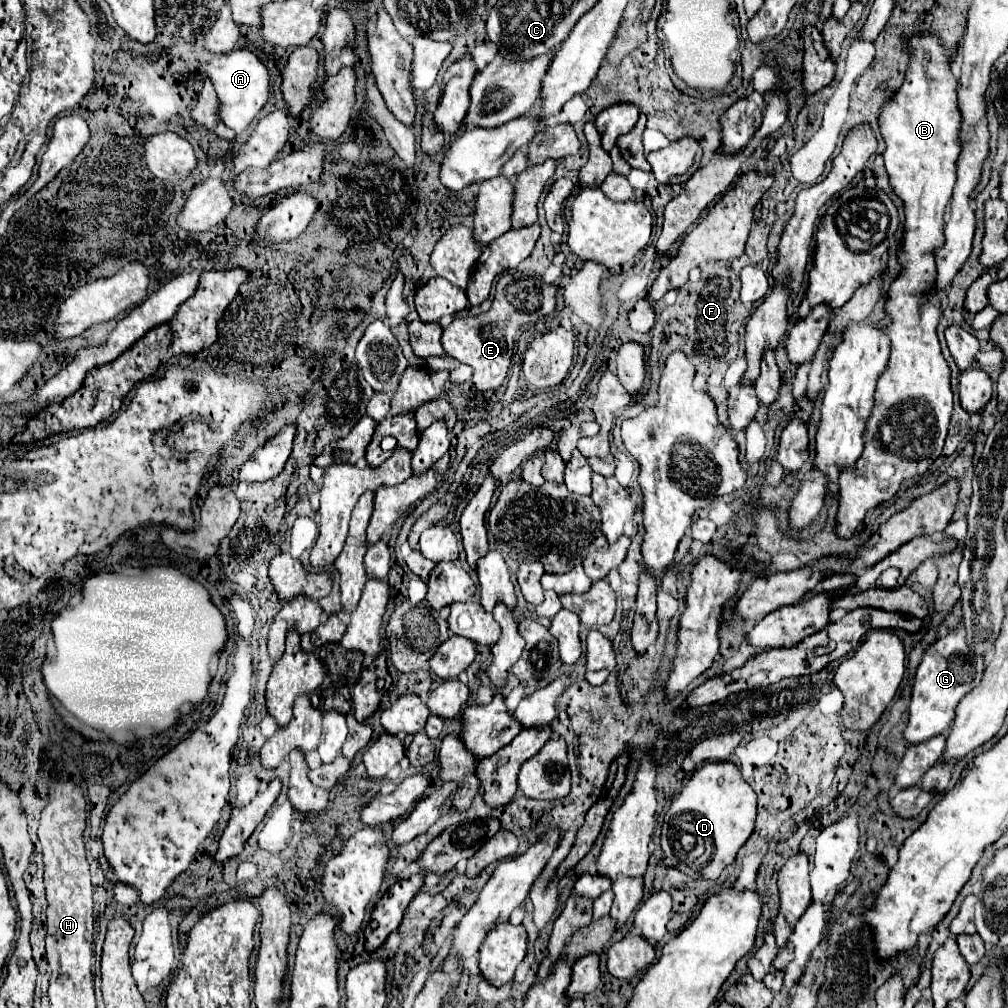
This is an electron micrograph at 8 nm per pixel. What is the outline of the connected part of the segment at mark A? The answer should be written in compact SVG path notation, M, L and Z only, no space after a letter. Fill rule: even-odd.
M233 50L229 54L213 56L209 62L205 62L203 72L211 80L215 92L217 92L219 120L227 128L231 128L235 134L243 132L253 122L257 112L265 106L265 102L271 94L271 80L269 80L269 72L267 72L265 64L249 50Z

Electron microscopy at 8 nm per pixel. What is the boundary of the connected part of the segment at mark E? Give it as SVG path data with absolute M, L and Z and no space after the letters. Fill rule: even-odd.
M507 270L497 282L493 306L489 312L469 318L455 318L441 334L441 344L445 352L457 358L463 364L469 364L475 372L475 386L479 390L497 390L511 366L513 356L513 340L517 330L523 326L535 324L543 320L547 314L555 310L557 286L545 284L539 274L527 274L527 278L515 278L513 274L525 274L519 270Z

